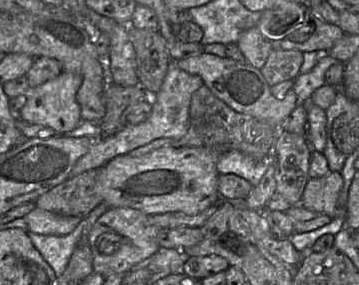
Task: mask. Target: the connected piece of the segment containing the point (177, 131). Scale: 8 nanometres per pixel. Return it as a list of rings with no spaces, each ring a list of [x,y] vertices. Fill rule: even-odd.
[[[171,59],[160,90],[150,98],[152,106],[150,116],[138,125],[126,124],[114,135],[94,140],[88,152],[72,168],[70,177],[73,178],[90,170],[99,170],[114,157],[126,155],[130,151],[156,139],[182,138],[189,127],[189,105],[191,98],[202,85],[203,80],[201,77],[185,72],[176,65],[176,61]]]

